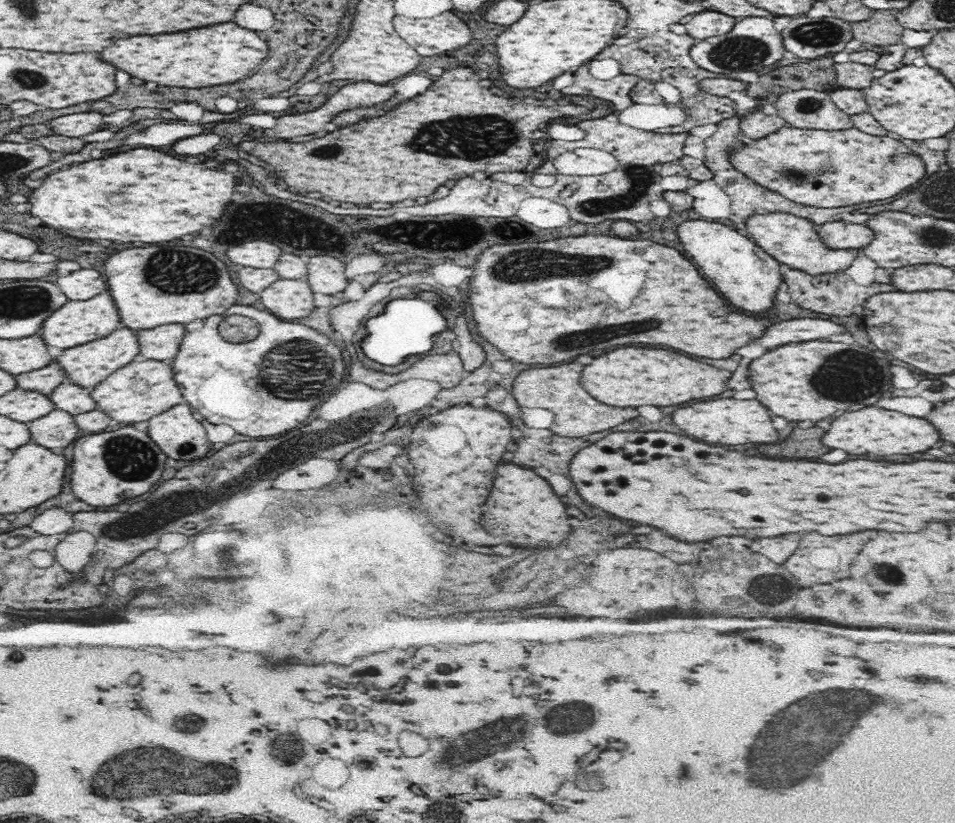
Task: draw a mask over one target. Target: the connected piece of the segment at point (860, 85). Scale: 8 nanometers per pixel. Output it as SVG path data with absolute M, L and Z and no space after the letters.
M848 61L845 63L833 64L836 73L838 88L865 89L870 83L880 78L886 70L876 68L875 65L868 66L857 62Z

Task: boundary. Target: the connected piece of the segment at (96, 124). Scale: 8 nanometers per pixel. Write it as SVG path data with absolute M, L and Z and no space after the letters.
M82 112L52 118L47 122L54 134L78 138L104 130L104 118L99 112Z

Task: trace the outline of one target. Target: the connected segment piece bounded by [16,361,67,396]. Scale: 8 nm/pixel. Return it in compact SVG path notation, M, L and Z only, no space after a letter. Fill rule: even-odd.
M53 361L38 370L32 370L16 376L17 388L24 391L40 391L49 396L55 388L66 382L65 372L57 362Z

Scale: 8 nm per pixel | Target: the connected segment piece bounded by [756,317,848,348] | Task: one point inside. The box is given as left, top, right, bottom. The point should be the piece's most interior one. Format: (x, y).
(803, 329)

